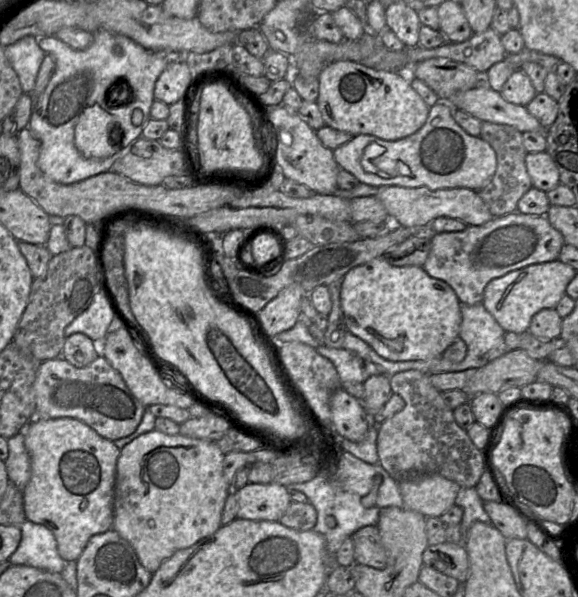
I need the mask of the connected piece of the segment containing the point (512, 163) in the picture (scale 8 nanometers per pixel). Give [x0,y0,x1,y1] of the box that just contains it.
[478,121,533,218]

